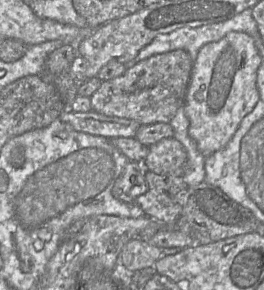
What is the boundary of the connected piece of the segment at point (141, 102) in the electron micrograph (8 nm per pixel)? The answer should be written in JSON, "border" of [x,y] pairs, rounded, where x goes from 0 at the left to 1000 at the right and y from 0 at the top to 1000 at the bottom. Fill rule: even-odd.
{"border":[[[670,169],[481,228],[466,259],[386,283],[341,334],[345,376],[402,400],[496,410],[530,431],[640,424],[701,352],[731,228],[720,190]]]}

